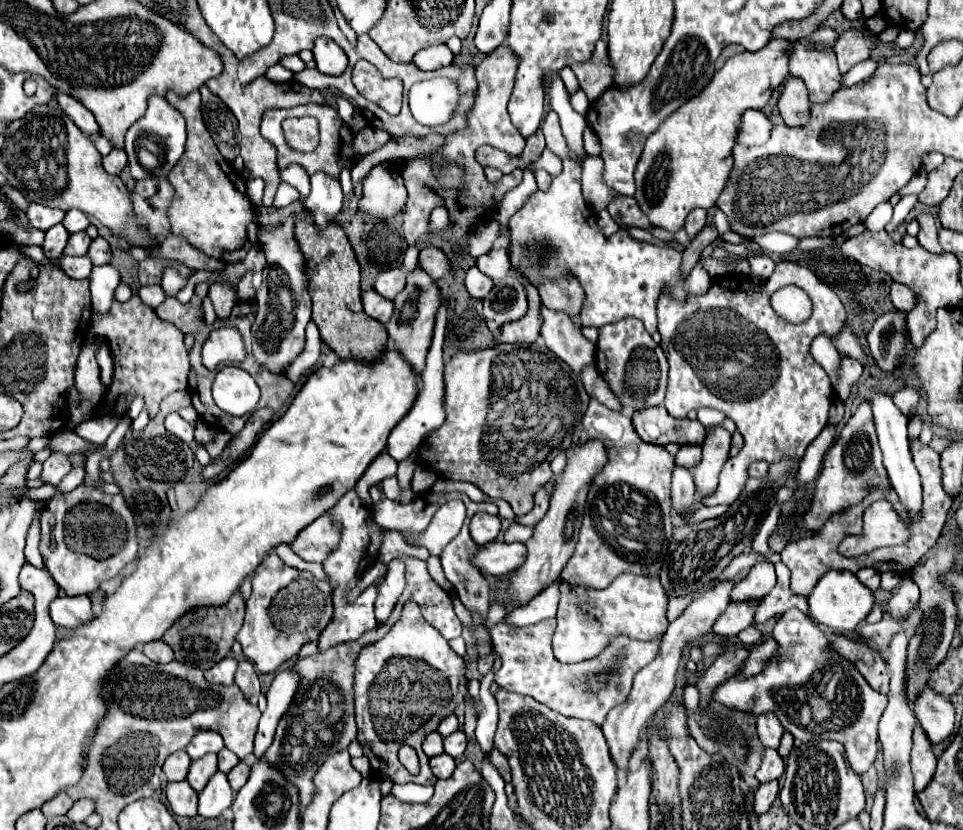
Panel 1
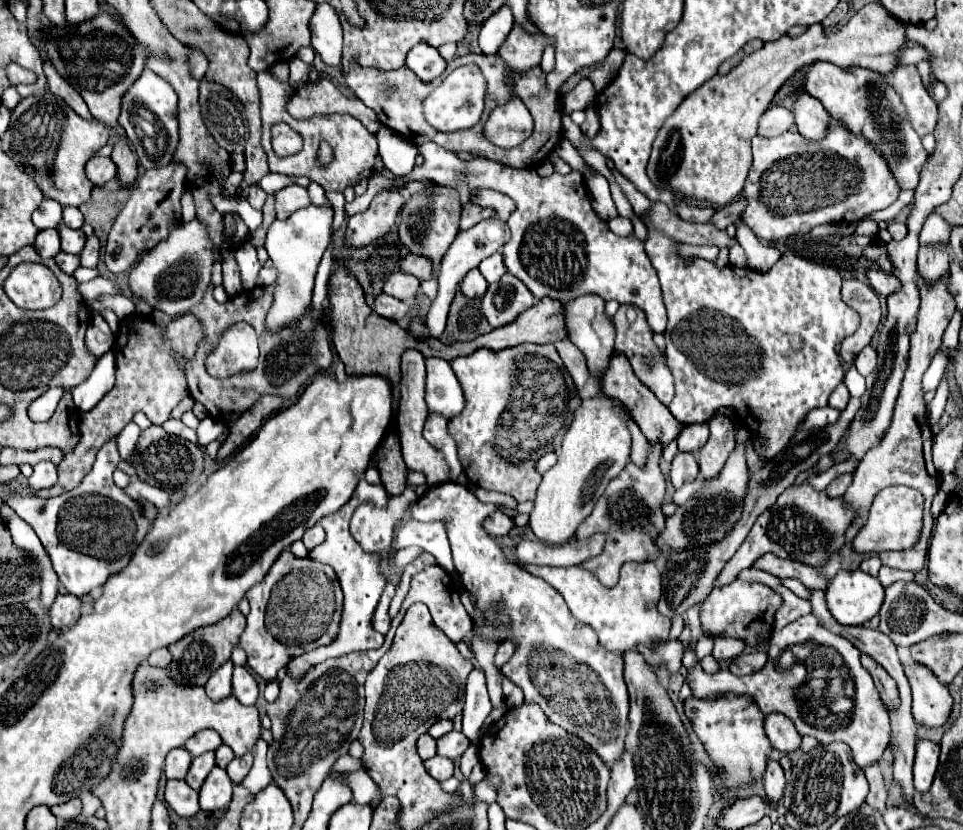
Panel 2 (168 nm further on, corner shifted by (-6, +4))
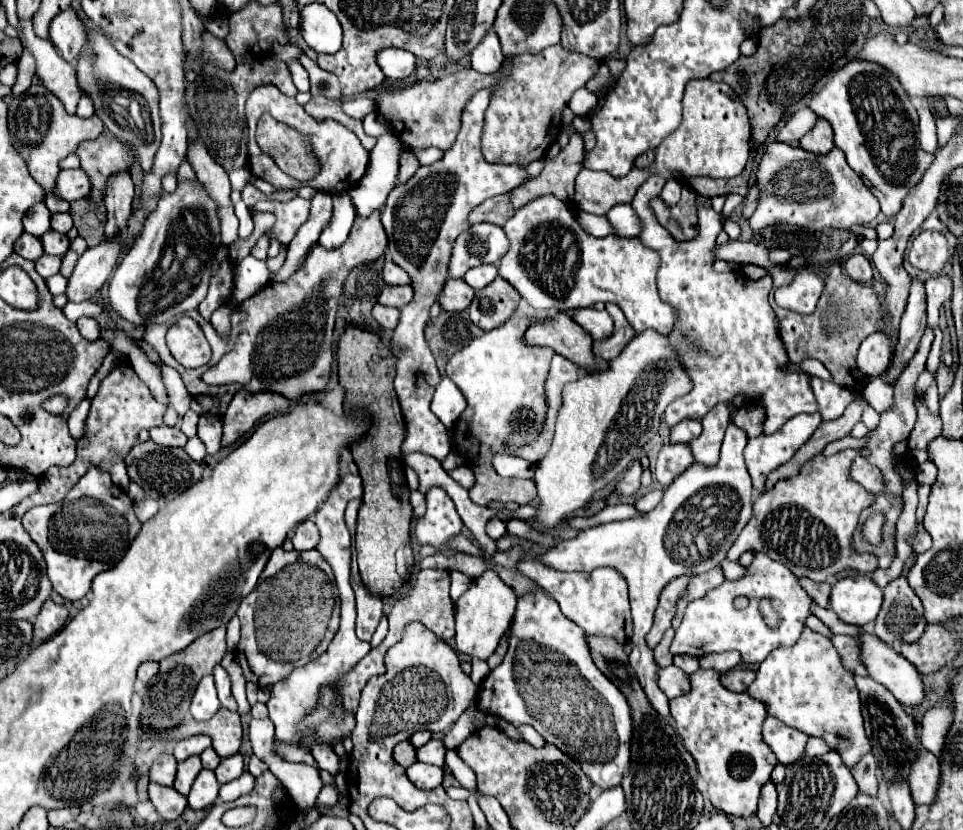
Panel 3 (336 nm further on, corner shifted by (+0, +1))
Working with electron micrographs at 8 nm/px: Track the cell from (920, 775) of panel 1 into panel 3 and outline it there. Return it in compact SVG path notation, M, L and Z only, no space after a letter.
M922 750L920 756L914 760L908 776L908 786L916 804L930 804L936 796L936 786L940 780L940 764L938 758Z

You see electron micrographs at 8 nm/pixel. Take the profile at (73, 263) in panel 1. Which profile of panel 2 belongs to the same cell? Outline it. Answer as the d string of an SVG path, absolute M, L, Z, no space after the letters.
M58 253L56 257L54 257L54 261L56 261L56 265L64 271L64 273L68 273L68 275L72 275L76 269L78 269L78 265L80 265L80 261L78 261L78 255L70 255L70 253Z

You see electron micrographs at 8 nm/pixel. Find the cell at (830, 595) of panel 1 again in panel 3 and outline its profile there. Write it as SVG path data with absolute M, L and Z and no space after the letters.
M864 574L838 580L830 592L830 608L846 624L864 626L878 616L882 590Z

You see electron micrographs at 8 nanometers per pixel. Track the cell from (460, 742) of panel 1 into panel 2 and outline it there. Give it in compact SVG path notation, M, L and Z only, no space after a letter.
M450 731L448 735L442 735L436 741L436 755L448 757L448 759L456 759L468 749L468 745L470 745L470 741L468 741L468 737L464 733Z

